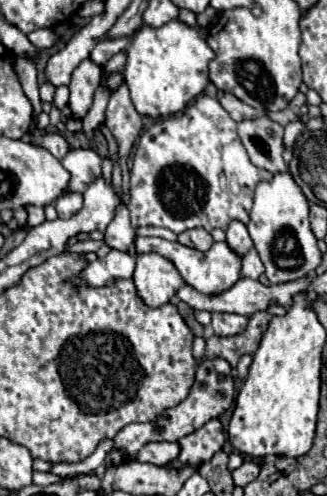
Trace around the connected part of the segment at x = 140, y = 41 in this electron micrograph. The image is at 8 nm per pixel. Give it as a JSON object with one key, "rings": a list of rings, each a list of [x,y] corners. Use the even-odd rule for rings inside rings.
{"rings":[[[173,19],[157,29],[141,25],[131,35],[131,47],[127,51],[125,63],[125,83],[131,91],[131,101],[135,109],[141,115],[151,117],[167,117],[181,111],[209,83],[207,63],[213,57],[215,53],[209,49],[199,31],[179,19]]]}

